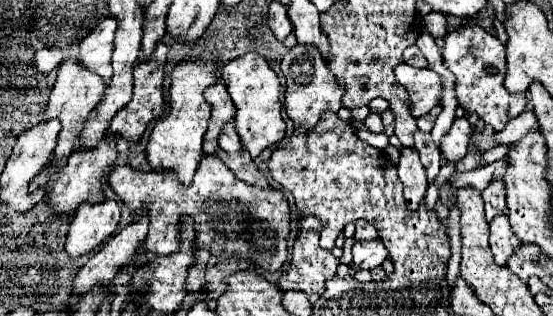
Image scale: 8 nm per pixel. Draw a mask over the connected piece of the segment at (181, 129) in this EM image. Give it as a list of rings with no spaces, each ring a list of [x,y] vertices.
[[[195,61],[195,63],[181,63],[171,73],[171,103],[167,117],[157,123],[151,131],[149,143],[147,143],[147,161],[151,165],[151,171],[173,171],[179,177],[179,183],[191,185],[193,175],[199,167],[199,161],[203,157],[203,135],[207,131],[207,123],[211,119],[211,107],[203,97],[205,87],[215,83],[217,77],[217,65],[213,61]]]

